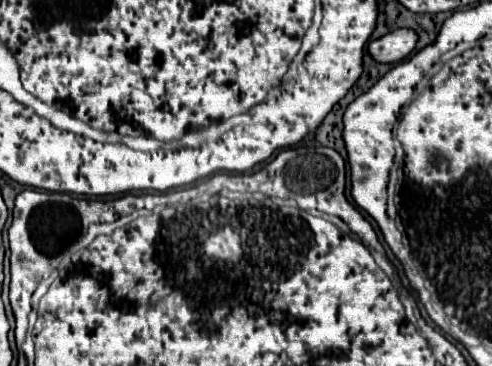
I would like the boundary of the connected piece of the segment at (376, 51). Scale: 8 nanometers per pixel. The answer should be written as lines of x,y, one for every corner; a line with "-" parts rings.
400,28
368,44
368,54
380,64
396,64
404,60
416,46
416,32

